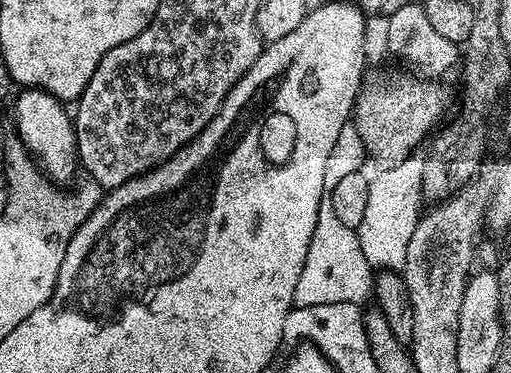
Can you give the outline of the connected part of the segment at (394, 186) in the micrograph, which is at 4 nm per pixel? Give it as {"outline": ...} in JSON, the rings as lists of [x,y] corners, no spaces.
{"outline":[[[412,154],[403,158],[395,166],[384,166],[374,174],[368,183],[368,203],[364,210],[364,220],[356,227],[361,251],[373,269],[400,272],[407,258],[408,242],[412,238],[421,215],[419,204],[423,203],[424,158]]]}

